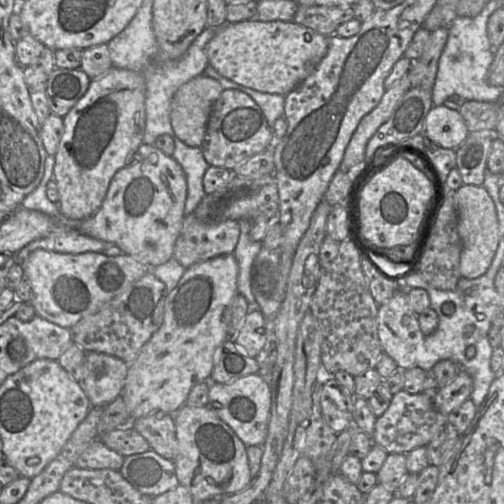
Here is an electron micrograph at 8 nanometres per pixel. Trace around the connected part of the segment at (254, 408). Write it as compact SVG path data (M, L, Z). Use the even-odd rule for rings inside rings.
M250 374L227 384L210 382L209 407L248 446L263 446L270 420L271 389L260 374Z

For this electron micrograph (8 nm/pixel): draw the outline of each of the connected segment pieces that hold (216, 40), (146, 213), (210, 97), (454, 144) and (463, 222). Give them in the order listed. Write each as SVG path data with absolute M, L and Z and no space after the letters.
M243 20L219 27L206 54L209 65L223 77L256 91L286 96L326 56L328 37L295 22Z
M143 142L131 162L113 176L100 209L80 221L78 231L117 245L123 253L150 268L162 265L173 257L186 216L187 193L186 174L181 165L154 144Z
M201 74L181 85L171 101L170 119L176 137L190 147L203 143L212 106L224 88Z
M443 105L431 108L424 121L424 132L431 141L446 149L457 149L470 133L462 115Z
M463 184L454 191L458 214L458 233L462 242L460 275L475 279L486 273L499 244L499 223L495 204L488 191L481 185Z

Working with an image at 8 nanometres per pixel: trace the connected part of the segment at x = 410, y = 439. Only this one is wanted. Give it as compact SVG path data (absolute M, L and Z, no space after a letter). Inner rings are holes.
M401 390L393 395L387 410L376 419L372 441L388 454L407 454L418 447L426 446L446 423L449 423L447 415L438 411L427 395L409 394Z

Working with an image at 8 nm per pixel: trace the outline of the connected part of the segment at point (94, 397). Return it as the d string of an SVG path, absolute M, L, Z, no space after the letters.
M86 353L81 386L92 407L105 406L121 395L128 365L105 353Z

